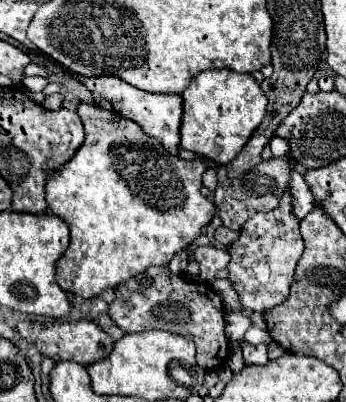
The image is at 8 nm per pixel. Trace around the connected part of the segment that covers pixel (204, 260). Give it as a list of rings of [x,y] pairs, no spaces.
[[[212,244],[208,246],[198,246],[194,252],[194,260],[200,264],[200,280],[202,282],[214,282],[216,272],[226,268],[230,262],[230,254],[226,250],[220,250]]]

